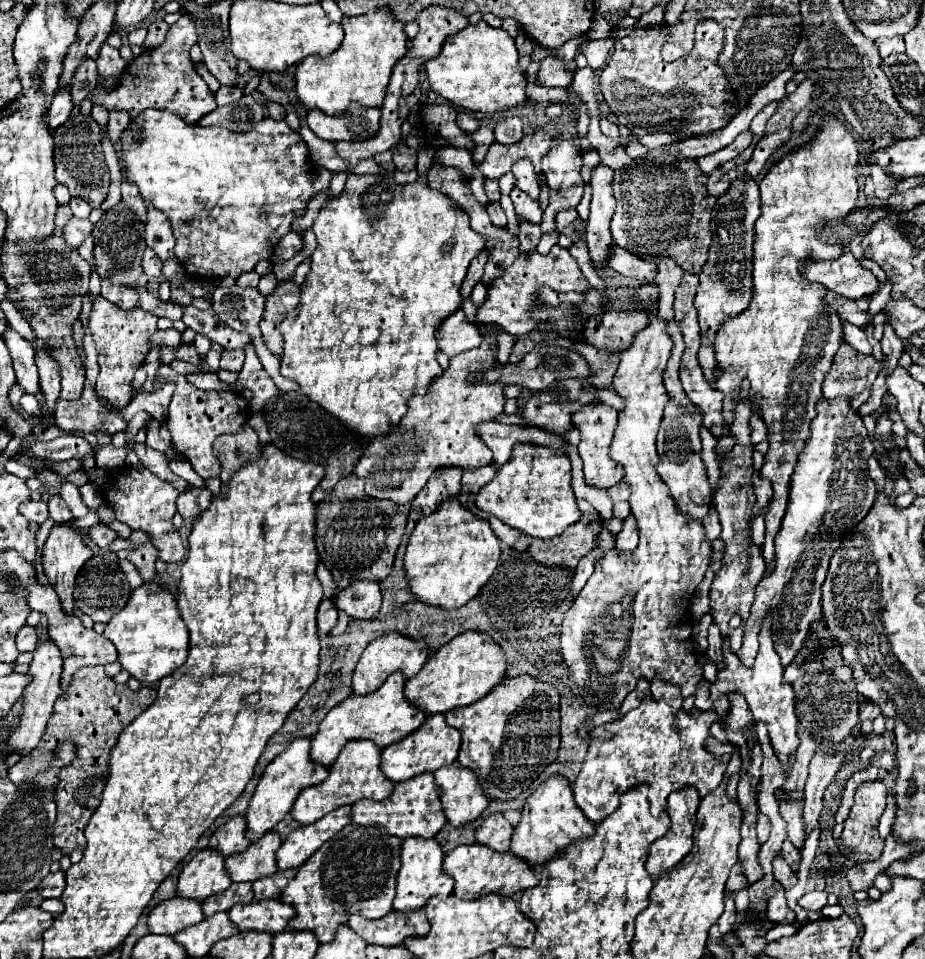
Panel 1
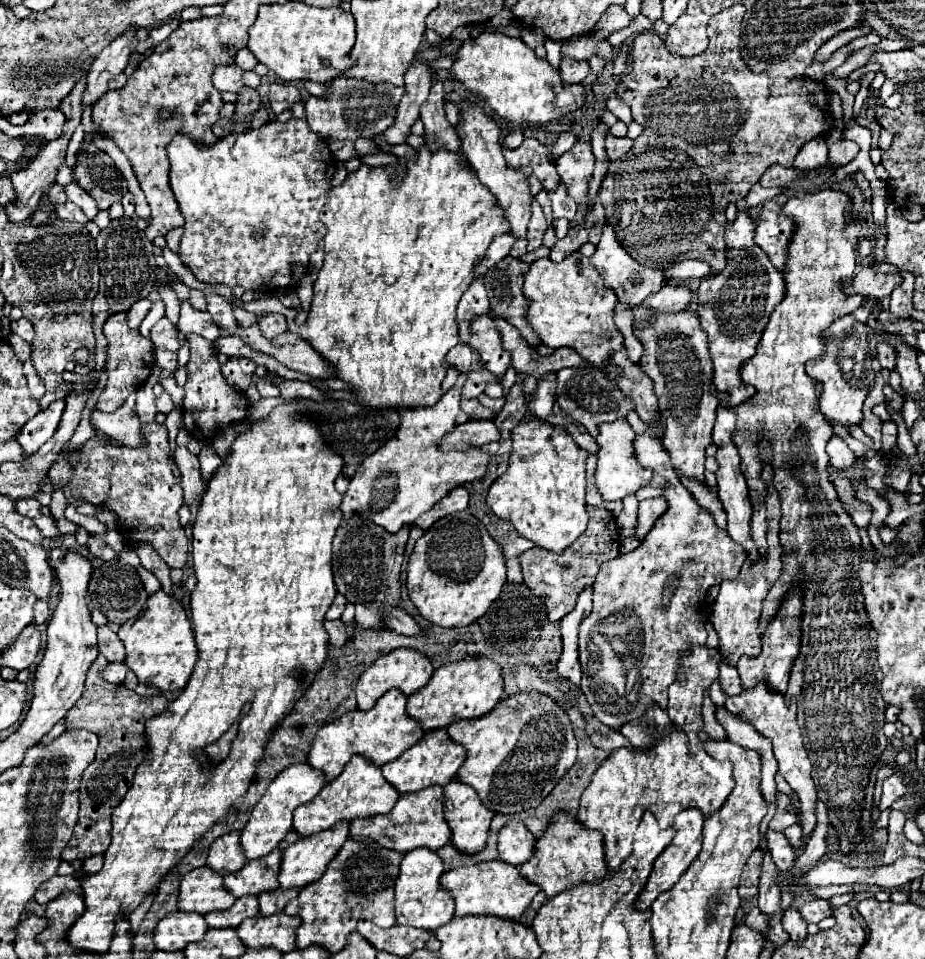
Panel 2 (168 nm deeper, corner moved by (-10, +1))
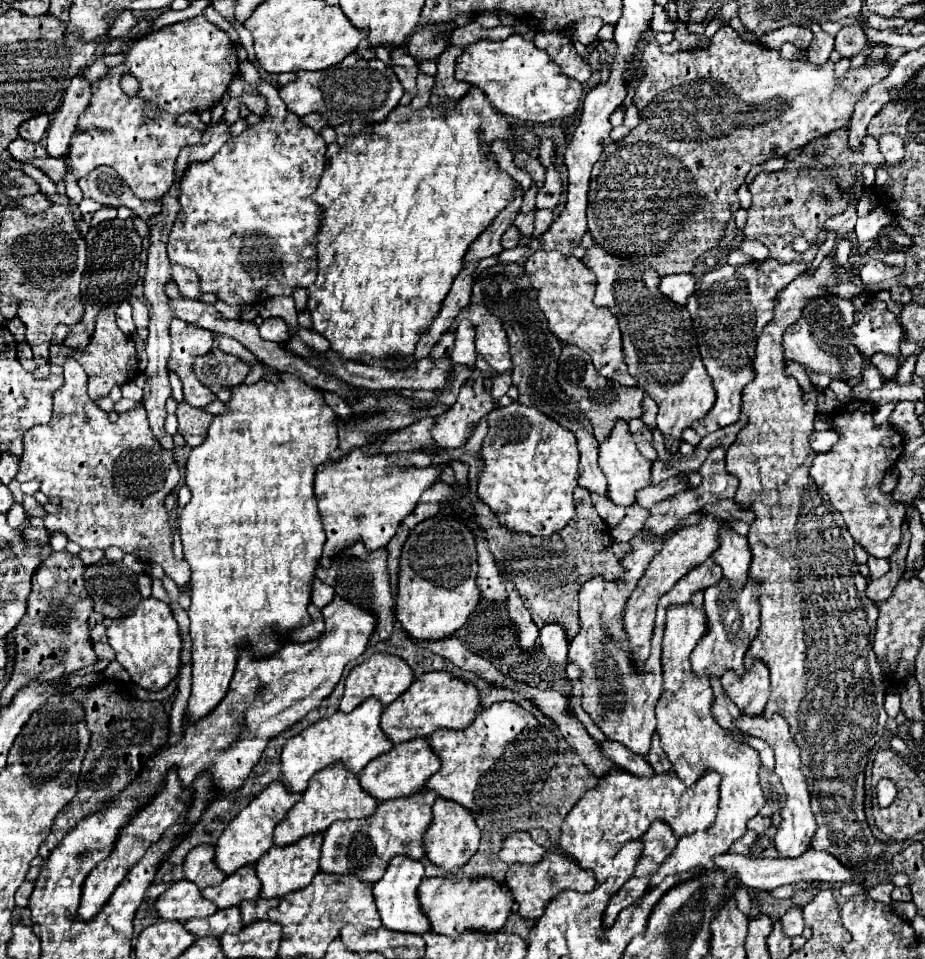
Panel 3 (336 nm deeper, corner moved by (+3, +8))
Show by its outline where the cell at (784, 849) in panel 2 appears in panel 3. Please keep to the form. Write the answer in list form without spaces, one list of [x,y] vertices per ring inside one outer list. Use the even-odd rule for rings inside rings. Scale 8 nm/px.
[[[754,816],[750,822],[748,822],[748,828],[750,830],[754,830],[756,834],[766,834],[768,830],[770,830],[770,826],[772,826],[772,820],[770,820],[770,816]]]

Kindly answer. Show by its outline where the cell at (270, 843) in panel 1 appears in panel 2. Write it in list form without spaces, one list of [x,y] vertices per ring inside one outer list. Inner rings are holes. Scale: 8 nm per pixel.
[[[273,849],[269,855],[247,861],[243,869],[225,875],[223,887],[229,889],[235,897],[243,895],[259,895],[263,891],[279,889],[279,867],[281,867],[281,851]]]

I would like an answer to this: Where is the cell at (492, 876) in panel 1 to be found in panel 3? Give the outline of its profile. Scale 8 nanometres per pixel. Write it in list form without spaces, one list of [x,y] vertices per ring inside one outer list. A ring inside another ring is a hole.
[[[450,876],[444,878],[424,878],[418,888],[418,900],[422,912],[430,920],[430,930],[434,934],[444,934],[450,938],[462,936],[466,930],[474,930],[480,934],[494,934],[502,930],[514,900],[506,886],[496,884],[490,878],[482,880],[452,880]]]

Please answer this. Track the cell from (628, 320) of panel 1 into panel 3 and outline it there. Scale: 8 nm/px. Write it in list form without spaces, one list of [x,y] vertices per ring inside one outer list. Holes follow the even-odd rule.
[[[672,274],[660,280],[660,292],[664,292],[664,296],[680,306],[684,306],[686,300],[694,294],[694,286],[696,278],[692,274]]]

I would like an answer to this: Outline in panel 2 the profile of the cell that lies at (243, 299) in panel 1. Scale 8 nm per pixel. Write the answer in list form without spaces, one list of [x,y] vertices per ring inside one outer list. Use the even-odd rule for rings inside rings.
[[[263,313],[263,315],[259,317],[257,325],[259,325],[261,333],[263,333],[265,337],[269,337],[269,339],[285,333],[285,327],[287,327],[285,317],[283,317],[281,313]]]

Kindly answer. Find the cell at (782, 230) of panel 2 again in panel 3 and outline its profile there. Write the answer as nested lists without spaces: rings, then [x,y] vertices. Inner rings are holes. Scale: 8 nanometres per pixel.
[[[848,128],[812,140],[810,144],[806,144],[802,154],[794,160],[788,160],[788,164],[782,170],[764,170],[760,180],[754,180],[750,184],[752,206],[748,208],[748,224],[744,228],[744,236],[748,240],[760,240],[762,244],[766,244],[772,258],[780,264],[812,262],[814,246],[810,252],[798,254],[792,248],[792,240],[796,236],[804,236],[810,244],[814,244],[820,228],[824,228],[824,222],[828,218],[838,216],[850,204],[860,202],[864,192],[862,168],[866,164],[872,164],[874,168],[886,164],[882,152],[878,150],[878,142],[870,134],[864,136],[860,150],[848,148]]]

